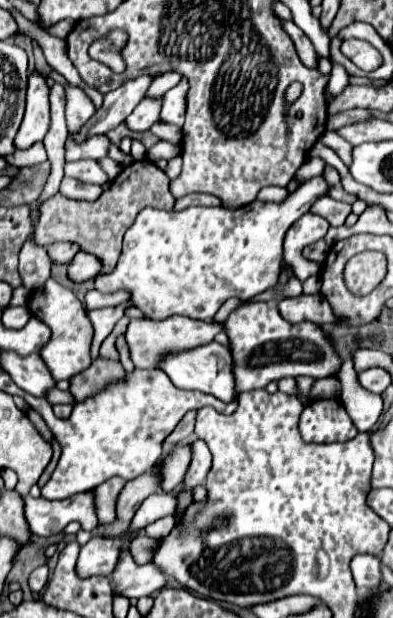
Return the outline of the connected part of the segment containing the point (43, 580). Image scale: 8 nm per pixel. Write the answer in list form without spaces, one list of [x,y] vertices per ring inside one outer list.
[[[42,565],[42,567],[34,569],[28,583],[30,583],[32,591],[42,591],[46,587],[46,583],[48,583],[48,565]]]

